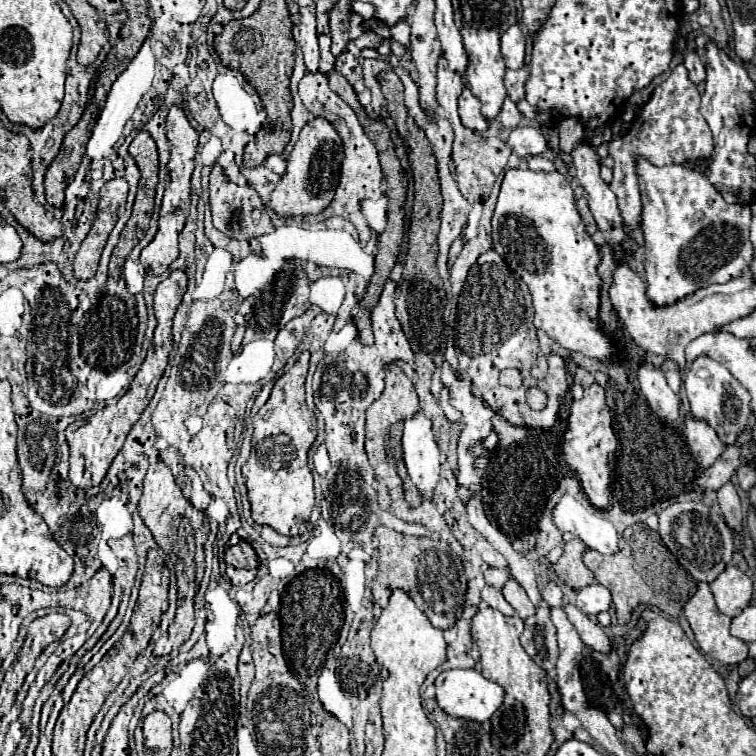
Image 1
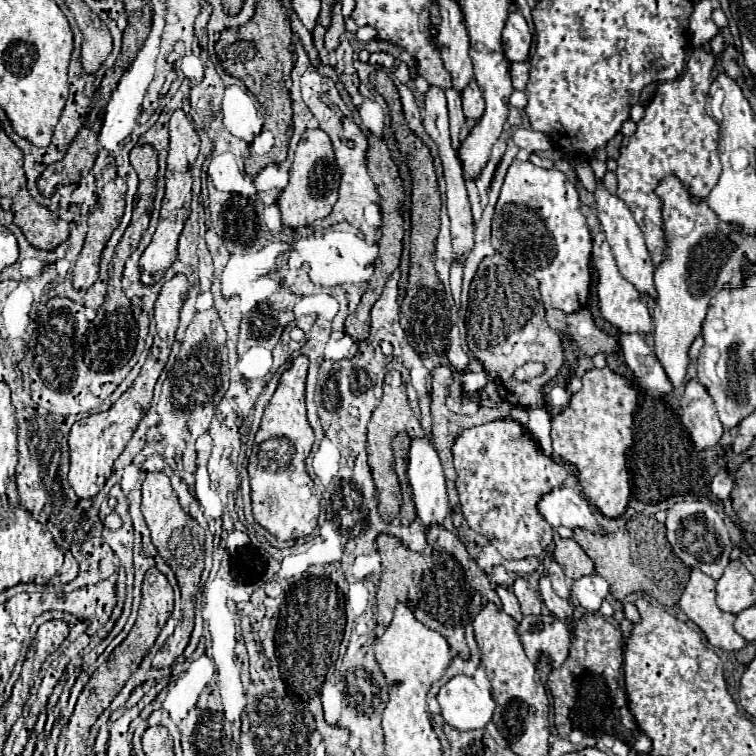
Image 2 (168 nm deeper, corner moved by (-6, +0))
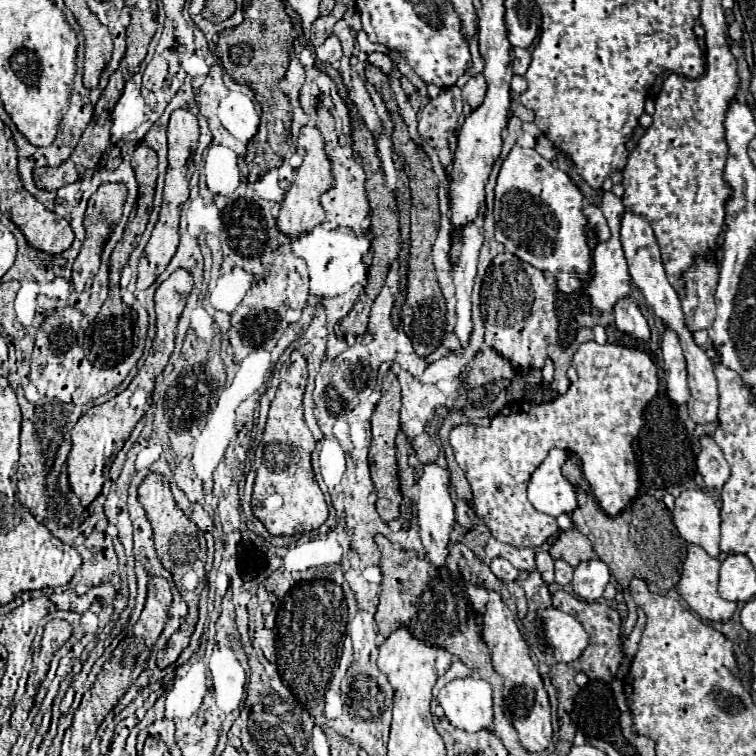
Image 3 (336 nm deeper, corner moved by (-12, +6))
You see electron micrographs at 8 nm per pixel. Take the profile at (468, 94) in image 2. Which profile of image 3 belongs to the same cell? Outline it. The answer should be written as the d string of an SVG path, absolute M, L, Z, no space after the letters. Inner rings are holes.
M476 74L472 76L464 88L462 88L462 98L464 102L468 102L472 108L478 108L484 100L484 94L486 94L486 80L482 74Z

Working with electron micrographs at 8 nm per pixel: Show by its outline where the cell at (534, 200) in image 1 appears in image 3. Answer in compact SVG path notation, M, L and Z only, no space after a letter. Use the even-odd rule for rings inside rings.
M516 144L502 162L494 192L496 240L520 260L550 272L560 292L570 294L578 290L590 272L590 250L584 236L586 218L580 210L584 196L568 174L554 168L536 150Z

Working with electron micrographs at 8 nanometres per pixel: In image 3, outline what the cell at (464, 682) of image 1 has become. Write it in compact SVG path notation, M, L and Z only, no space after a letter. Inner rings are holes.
M478 676L448 682L438 692L438 704L454 728L464 732L492 728L492 686Z

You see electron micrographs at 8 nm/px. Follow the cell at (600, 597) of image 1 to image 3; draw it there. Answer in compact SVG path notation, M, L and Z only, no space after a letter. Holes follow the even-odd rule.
M590 558L588 562L580 562L574 568L572 578L574 594L586 602L596 602L602 596L604 586L608 582L610 582L610 570L600 558Z

